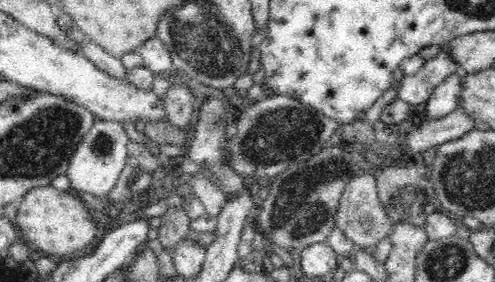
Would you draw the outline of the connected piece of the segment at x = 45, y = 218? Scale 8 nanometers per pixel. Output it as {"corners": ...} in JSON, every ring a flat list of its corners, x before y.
{"corners":[[50,185,36,186,22,194,16,203,16,224,24,235,24,241,30,241,44,255,76,253,78,250,89,247,97,238,96,224,92,214,70,190,62,191]]}

